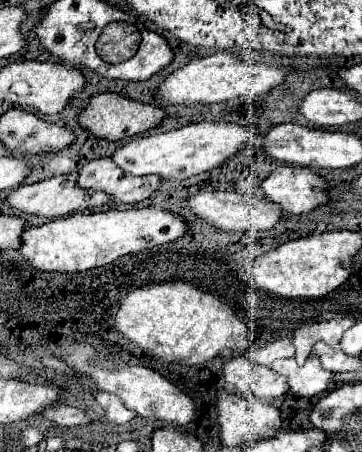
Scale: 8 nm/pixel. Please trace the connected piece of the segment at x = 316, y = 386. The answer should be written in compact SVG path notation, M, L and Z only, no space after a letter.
M310 356L302 366L296 364L296 360L276 360L272 368L288 378L288 384L296 396L318 396L326 392L328 382L332 378L332 372L324 370L318 362L318 356Z

